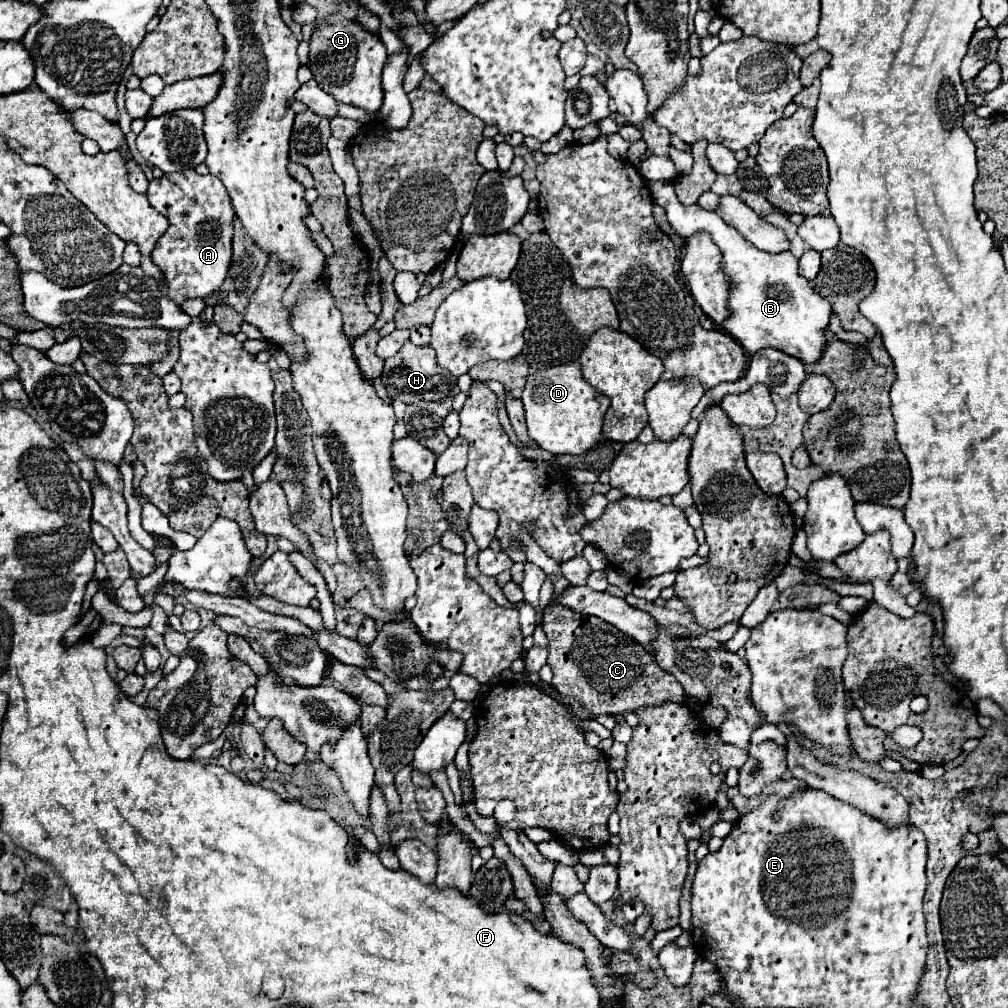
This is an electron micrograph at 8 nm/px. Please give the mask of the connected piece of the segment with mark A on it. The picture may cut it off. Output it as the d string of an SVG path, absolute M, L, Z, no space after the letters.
M185 169L151 181L147 197L151 207L169 219L169 229L157 241L151 255L167 281L169 299L181 305L183 299L203 299L219 289L231 263L235 215L223 183L213 175L197 175L193 169Z

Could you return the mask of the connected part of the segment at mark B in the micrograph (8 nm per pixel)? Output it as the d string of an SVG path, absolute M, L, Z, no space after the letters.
M651 182L650 193L655 204L665 207L667 219L681 239L689 239L697 231L707 231L711 233L715 245L723 251L723 271L731 277L731 317L721 327L731 333L751 355L759 349L773 347L801 359L803 365L811 369L827 345L825 331L833 307L825 297L817 295L805 277L797 273L797 259L789 251L779 255L759 251L717 213L705 211L699 205L681 205L671 182Z

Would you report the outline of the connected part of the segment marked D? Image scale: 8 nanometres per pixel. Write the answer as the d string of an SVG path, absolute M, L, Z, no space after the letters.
M577 361L529 375L521 399L525 405L529 437L553 455L581 455L589 451L601 439L603 417L611 403L583 379Z

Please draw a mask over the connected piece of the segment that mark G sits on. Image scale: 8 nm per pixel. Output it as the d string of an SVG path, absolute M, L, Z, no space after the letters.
M341 13L327 15L317 23L309 37L309 69L321 89L333 95L341 103L351 103L369 113L377 113L383 103L381 71L387 61L387 51L379 35L363 29L357 21L343 17Z

